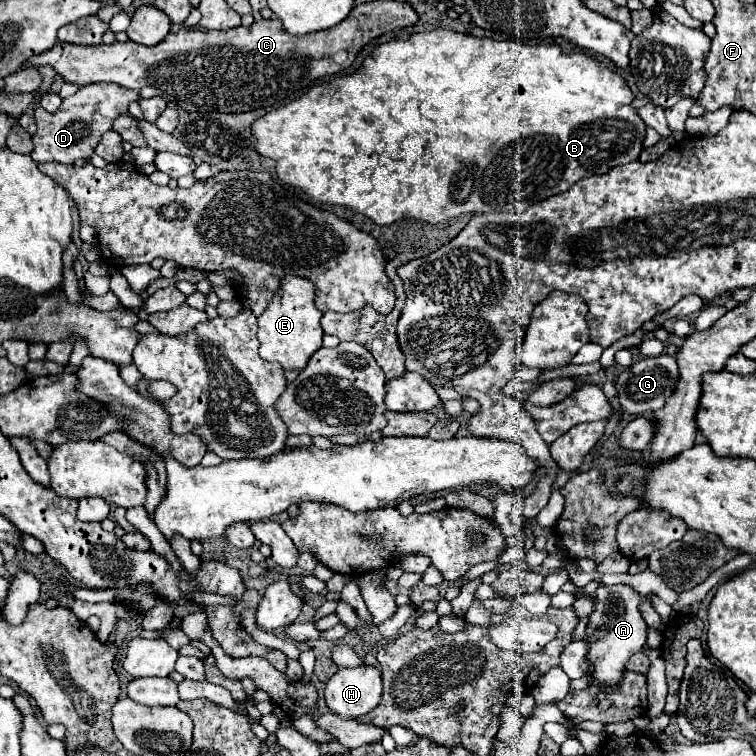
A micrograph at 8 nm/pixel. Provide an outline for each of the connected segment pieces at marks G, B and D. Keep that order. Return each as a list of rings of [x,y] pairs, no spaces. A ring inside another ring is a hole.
[[[661,354],[657,358],[643,358],[641,362],[623,370],[615,382],[615,388],[617,388],[617,396],[623,410],[633,416],[643,416],[663,408],[665,400],[673,394],[677,380],[679,380],[677,360],[669,354]]]
[[[431,30],[423,34],[413,34],[407,40],[389,40],[375,48],[375,52],[365,58],[363,66],[349,76],[333,78],[333,82],[323,82],[313,86],[305,96],[277,108],[253,124],[253,134],[257,138],[255,150],[277,162],[277,174],[285,184],[291,184],[311,196],[321,204],[337,204],[357,210],[371,218],[375,224],[393,224],[403,218],[415,218],[429,224],[447,222],[463,214],[483,214],[483,212],[507,212],[507,206],[525,206],[547,200],[555,194],[569,190],[577,180],[585,176],[605,174],[615,166],[635,162],[643,150],[645,122],[633,110],[633,92],[629,90],[625,78],[593,56],[581,52],[565,52],[557,44],[537,44],[527,46],[519,42],[475,38],[469,34],[459,34],[453,30]]]
[[[87,84],[81,86],[73,96],[65,98],[55,114],[45,112],[41,106],[35,106],[37,132],[33,136],[35,150],[31,158],[37,164],[59,162],[59,164],[81,164],[87,162],[95,146],[101,142],[101,136],[111,130],[113,120],[129,112],[131,102],[139,102],[141,96],[129,88],[117,84]]]

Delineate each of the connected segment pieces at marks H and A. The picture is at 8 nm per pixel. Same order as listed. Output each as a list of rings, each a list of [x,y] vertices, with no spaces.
[[[341,668],[325,686],[325,704],[343,720],[355,720],[379,704],[381,692],[383,682],[377,668]]]
[[[603,586],[595,592],[595,612],[589,618],[587,642],[591,644],[587,660],[595,684],[617,684],[623,676],[625,662],[643,648],[647,624],[639,614],[643,596],[629,586]]]

